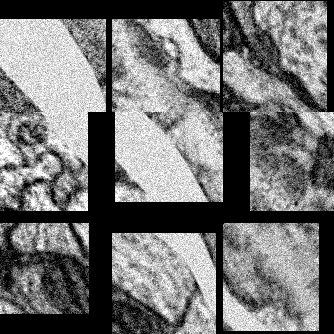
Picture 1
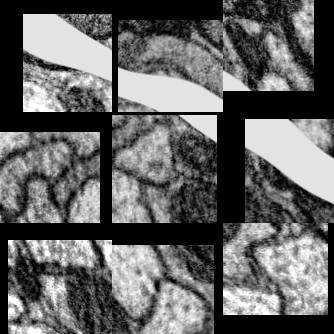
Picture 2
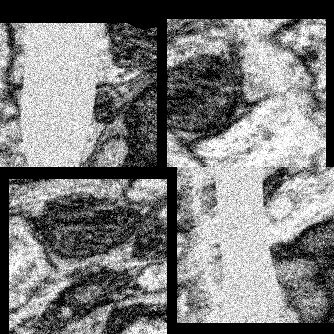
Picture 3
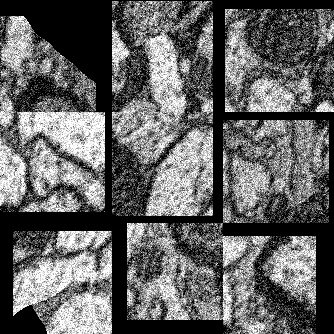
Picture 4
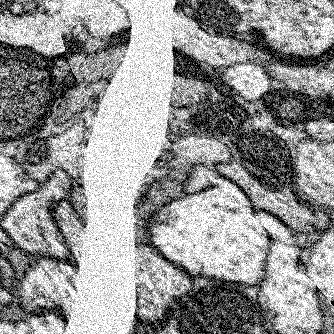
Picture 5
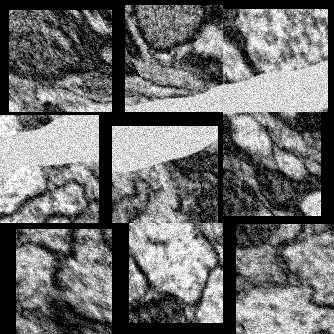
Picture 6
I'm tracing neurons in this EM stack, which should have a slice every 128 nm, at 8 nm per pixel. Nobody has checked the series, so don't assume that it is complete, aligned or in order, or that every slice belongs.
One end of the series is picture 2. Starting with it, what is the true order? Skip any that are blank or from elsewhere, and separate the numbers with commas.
2, 6, 4, 1, 5, 3

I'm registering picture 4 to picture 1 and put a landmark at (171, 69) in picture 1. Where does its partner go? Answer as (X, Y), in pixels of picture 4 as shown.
(321, 129)

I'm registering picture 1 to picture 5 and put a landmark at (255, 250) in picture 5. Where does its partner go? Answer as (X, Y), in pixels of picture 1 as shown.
(181, 297)

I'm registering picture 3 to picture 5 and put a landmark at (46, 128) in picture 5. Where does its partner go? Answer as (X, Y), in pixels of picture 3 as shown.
(120, 129)

